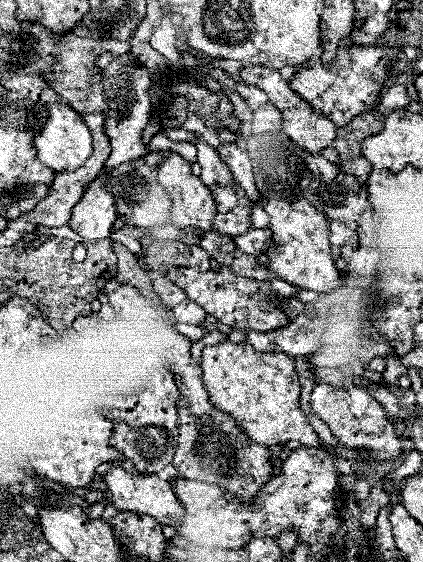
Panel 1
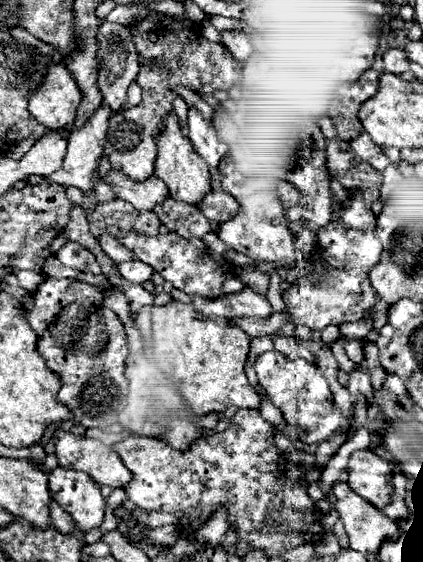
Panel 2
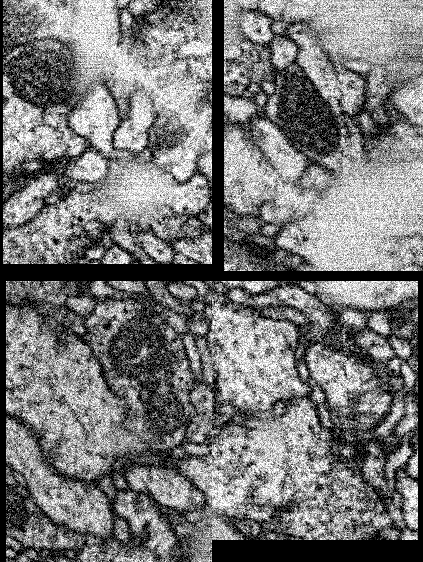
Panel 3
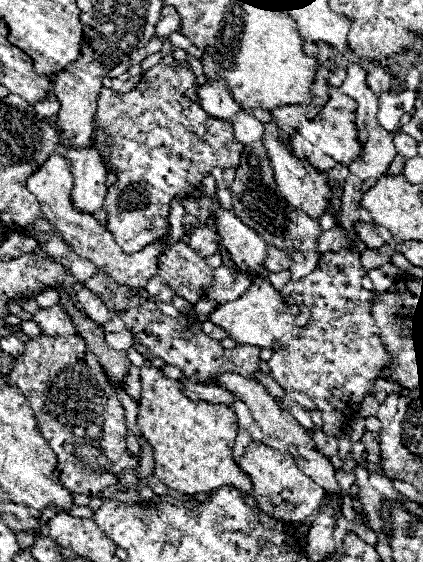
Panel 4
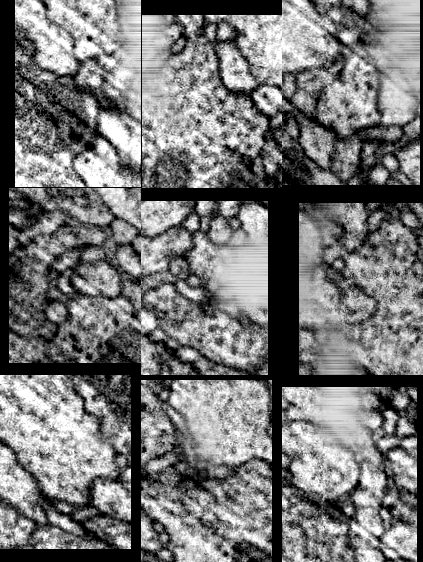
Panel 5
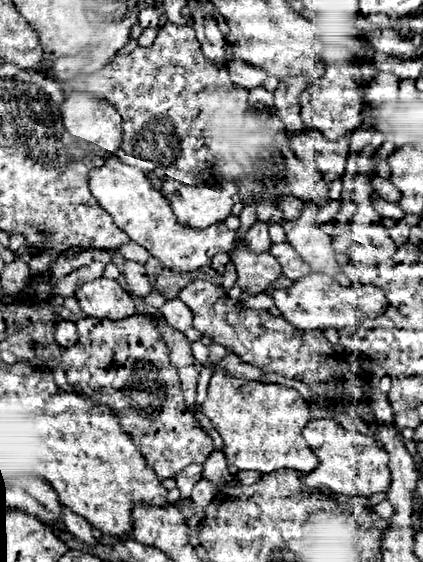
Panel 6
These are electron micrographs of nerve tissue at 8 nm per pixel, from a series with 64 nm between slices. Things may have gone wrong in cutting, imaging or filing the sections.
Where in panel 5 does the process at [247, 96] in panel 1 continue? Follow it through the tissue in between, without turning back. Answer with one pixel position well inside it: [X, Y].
[234, 70]

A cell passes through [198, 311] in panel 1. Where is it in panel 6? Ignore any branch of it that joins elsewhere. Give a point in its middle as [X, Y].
[178, 315]

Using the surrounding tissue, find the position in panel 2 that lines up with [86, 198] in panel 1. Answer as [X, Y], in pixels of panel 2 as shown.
[75, 148]

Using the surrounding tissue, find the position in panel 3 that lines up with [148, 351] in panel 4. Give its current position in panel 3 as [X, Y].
[211, 297]

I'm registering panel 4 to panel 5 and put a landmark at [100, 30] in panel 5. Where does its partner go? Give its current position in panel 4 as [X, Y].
[63, 54]

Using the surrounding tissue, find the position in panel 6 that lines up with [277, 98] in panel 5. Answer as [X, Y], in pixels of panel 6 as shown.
[260, 78]

